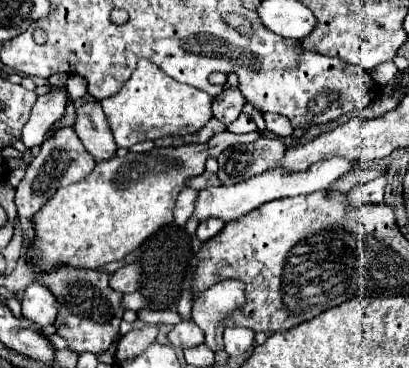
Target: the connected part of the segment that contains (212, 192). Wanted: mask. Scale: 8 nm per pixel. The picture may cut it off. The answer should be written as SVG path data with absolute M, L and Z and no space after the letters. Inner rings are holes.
M330 157L330 159L322 159L322 161L310 165L310 169L300 171L300 173L284 173L282 169L270 169L270 171L266 171L262 175L250 177L250 179L246 179L242 183L236 183L236 185L230 185L230 187L226 187L226 185L206 187L206 189L202 189L198 193L192 217L196 217L198 223L202 223L202 221L206 221L210 217L222 219L224 223L232 223L232 221L244 217L244 213L250 213L250 211L258 209L260 205L264 205L268 201L328 189L334 181L344 177L352 169L352 165L354 165L354 161L350 161L348 157Z

